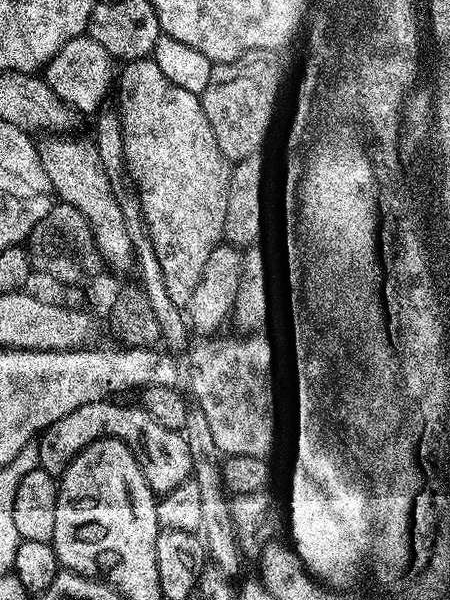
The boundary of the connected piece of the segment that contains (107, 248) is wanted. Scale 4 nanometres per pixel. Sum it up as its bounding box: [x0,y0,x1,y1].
[35,133,132,267]

